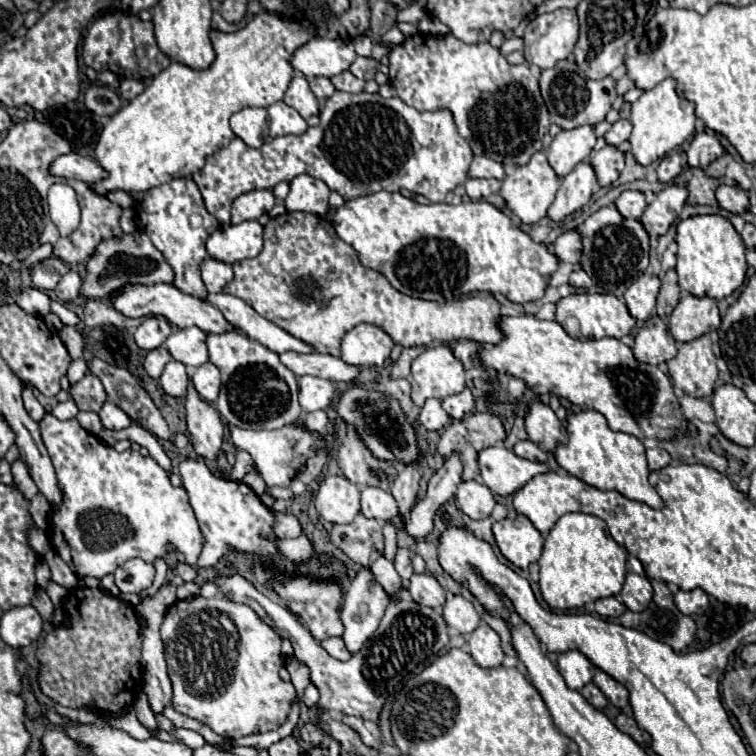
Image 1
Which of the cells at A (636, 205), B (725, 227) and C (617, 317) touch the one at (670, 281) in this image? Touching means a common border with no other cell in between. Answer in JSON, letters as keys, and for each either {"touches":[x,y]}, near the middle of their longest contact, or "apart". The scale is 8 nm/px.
{"A":"apart","B":{"touches":[677,280]},"C":"apart"}

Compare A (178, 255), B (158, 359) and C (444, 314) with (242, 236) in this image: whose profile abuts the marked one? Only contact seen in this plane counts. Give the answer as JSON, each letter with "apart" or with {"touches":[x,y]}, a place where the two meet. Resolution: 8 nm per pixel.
{"A":{"touches":[208,238]},"B":"apart","C":{"touches":[258,253]}}

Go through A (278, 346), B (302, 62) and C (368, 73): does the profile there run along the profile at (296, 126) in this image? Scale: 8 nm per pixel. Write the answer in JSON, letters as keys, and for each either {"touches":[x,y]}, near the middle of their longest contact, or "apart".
{"A":"apart","B":"apart","C":"apart"}

